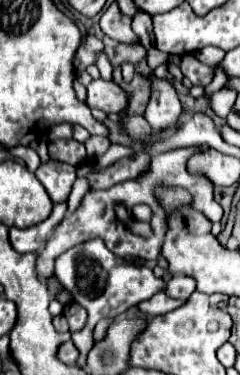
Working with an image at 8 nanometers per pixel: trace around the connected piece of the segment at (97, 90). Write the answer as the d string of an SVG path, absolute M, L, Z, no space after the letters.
M92 81L88 85L88 95L86 95L86 105L90 109L100 109L104 113L120 113L126 107L126 93L122 87L118 87L112 81Z

